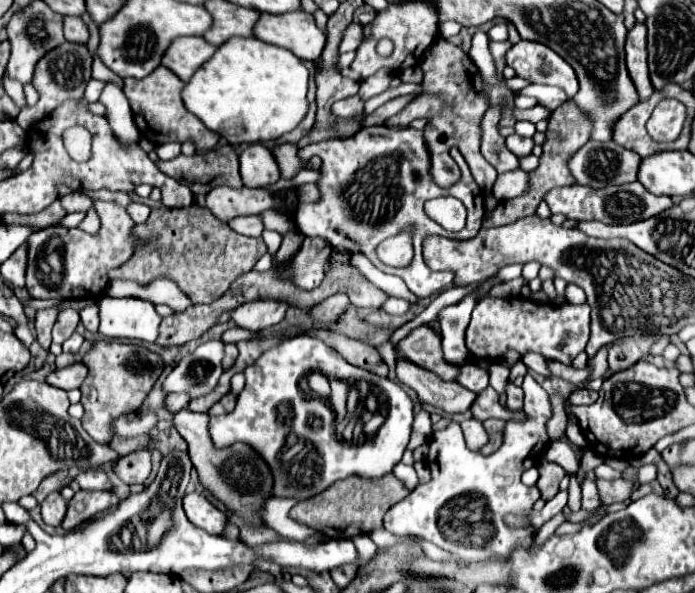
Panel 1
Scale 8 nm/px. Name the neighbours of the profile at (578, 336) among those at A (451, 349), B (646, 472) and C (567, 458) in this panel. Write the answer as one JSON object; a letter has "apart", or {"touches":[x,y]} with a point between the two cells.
{"A":{"touches":[468,324]},"B":"apart","C":"apart"}

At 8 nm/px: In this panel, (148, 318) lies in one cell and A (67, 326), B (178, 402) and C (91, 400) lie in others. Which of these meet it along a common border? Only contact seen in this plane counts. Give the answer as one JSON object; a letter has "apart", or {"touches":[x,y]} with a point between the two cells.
{"A":"apart","B":"apart","C":{"touches":[134,341]}}

